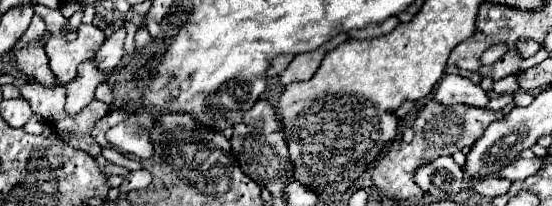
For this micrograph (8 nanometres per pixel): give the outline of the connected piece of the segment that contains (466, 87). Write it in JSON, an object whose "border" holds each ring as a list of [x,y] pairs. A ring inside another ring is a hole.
{"border":[[[445,75],[435,89],[437,103],[441,105],[469,105],[469,107],[487,107],[487,93],[473,81],[461,75]]]}

